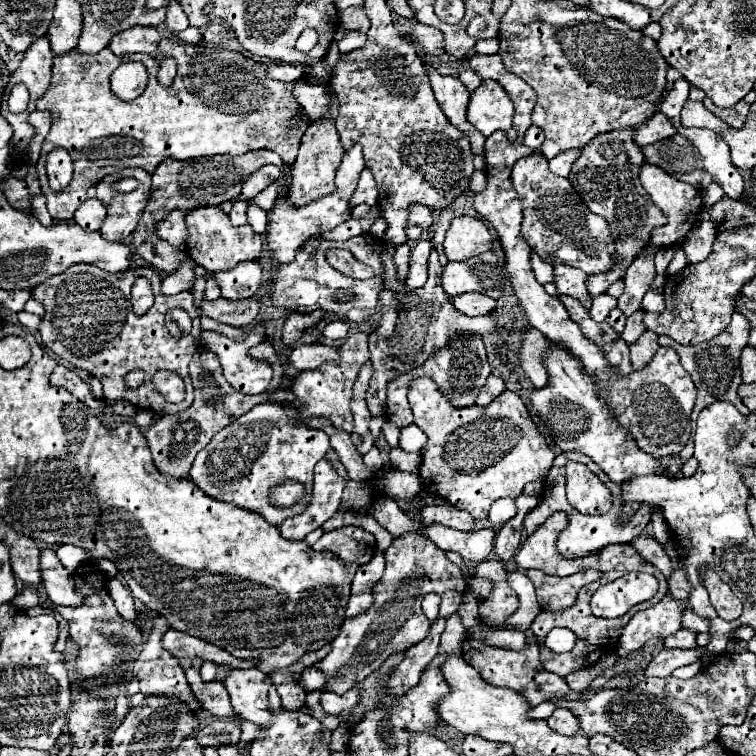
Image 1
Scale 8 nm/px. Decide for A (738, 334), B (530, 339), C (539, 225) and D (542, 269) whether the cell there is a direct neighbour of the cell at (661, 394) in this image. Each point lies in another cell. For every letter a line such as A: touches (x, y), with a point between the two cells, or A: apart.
A: touches (689, 375)
B: touches (543, 335)
C: touches (520, 200)
D: touches (533, 270)

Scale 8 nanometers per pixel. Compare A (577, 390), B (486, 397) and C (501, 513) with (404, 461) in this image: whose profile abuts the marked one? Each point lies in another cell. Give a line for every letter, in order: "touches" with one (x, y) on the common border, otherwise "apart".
A: apart
B: apart
C: apart

